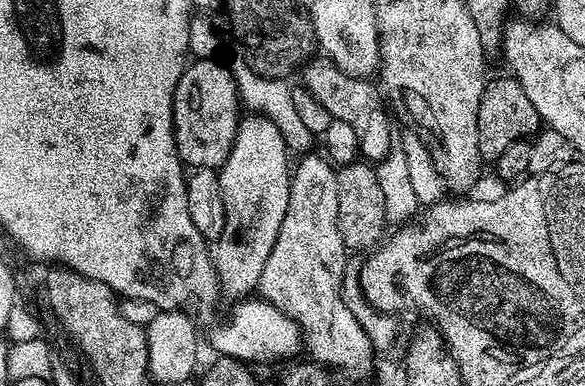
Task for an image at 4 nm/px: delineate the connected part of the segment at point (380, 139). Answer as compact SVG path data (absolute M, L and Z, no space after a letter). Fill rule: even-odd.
M325 57L311 58L309 63L303 66L301 75L303 86L320 101L330 117L344 121L355 131L359 154L365 160L377 163L387 155L394 141L390 127L391 116L383 94L375 82L344 74L339 67Z

